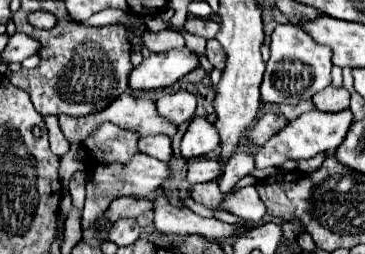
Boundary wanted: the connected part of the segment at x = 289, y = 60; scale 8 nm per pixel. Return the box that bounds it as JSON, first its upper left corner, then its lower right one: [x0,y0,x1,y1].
[262,23,332,105]

